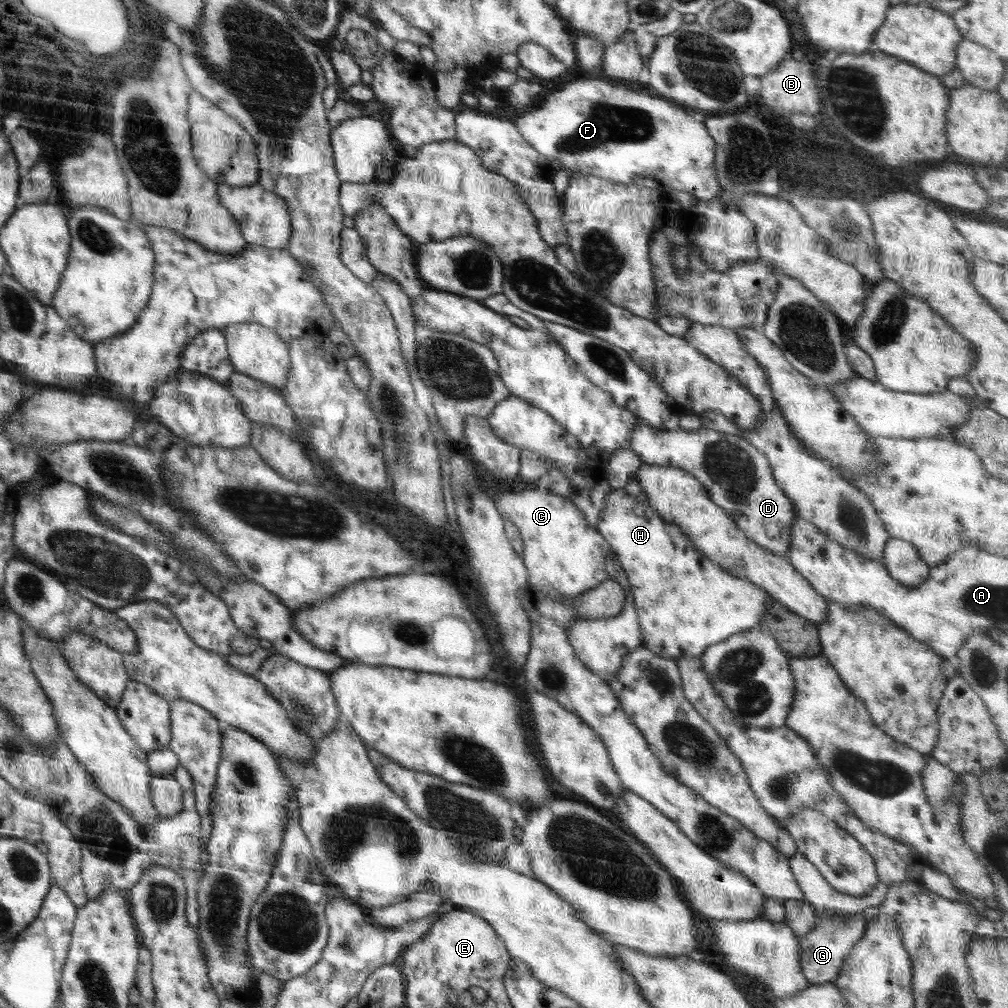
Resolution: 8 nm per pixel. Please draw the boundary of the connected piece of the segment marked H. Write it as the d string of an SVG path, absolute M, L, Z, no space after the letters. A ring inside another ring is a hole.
M625 489L610 490L604 506L604 540L611 546L630 583L638 613L638 624L644 647L662 658L678 660L698 656L711 645L727 640L732 634L757 627L772 607L771 594L748 579L738 578L718 563L708 559L680 528L664 523L658 512L641 497L628 495Z

